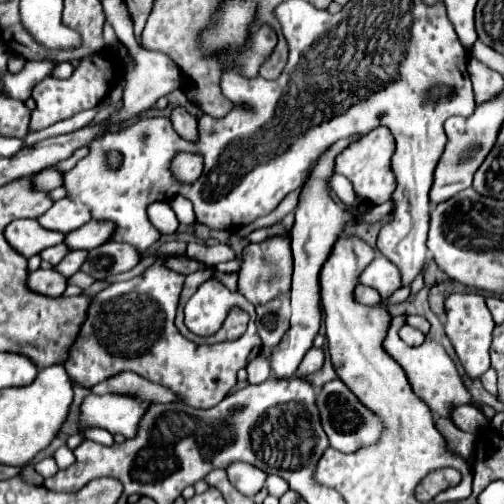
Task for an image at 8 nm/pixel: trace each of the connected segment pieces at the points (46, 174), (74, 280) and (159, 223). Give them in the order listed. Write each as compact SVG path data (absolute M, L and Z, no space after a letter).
M48 168L48 170L42 170L42 174L32 176L32 178L34 178L34 186L36 188L40 188L40 190L54 190L54 188L62 186L64 174L54 170L54 168Z
M76 272L74 276L70 276L68 278L68 284L74 284L74 286L80 286L82 290L86 290L88 286L92 286L96 282L96 278L92 278L90 274L86 274L86 272Z
M152 202L148 206L148 220L156 226L156 230L160 234L174 234L180 226L180 222L168 202Z

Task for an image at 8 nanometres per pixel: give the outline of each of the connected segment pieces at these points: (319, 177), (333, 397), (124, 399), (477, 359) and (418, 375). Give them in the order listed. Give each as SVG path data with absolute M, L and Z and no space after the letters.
M354 135L344 140L338 140L334 146L330 146L318 162L310 170L308 184L304 186L300 194L300 204L296 208L296 224L290 234L290 248L292 248L292 258L294 258L294 274L292 274L292 320L290 320L290 330L284 334L280 344L272 348L272 358L270 358L270 368L272 376L276 378L290 378L296 374L298 364L302 362L304 354L312 348L314 336L320 330L322 324L322 310L320 310L320 270L324 262L328 260L328 254L332 252L334 242L338 236L344 232L346 224L354 220L350 212L340 208L330 196L328 196L328 178L332 176L332 166L334 158L338 152L342 152L353 141L361 135Z
M332 380L328 382L322 392L318 394L318 410L320 410L320 418L322 418L322 426L324 432L328 434L330 446L350 454L354 450L372 446L380 440L382 432L384 432L384 424L380 422L380 418L376 414L372 414L372 410L368 410L354 394L352 390L342 382L342 380Z
M90 394L82 404L80 430L86 426L96 426L108 430L112 436L122 434L126 440L130 440L136 436L150 404L152 402L130 394Z
M450 294L446 298L446 334L454 344L454 350L470 378L478 378L490 368L490 342L494 320L486 308L486 298L480 294Z
M400 315L392 318L392 326L390 326L388 336L384 340L384 348L388 350L388 354L392 354L392 358L396 362L400 362L400 366L404 368L404 372L412 384L412 390L430 406L430 410L434 410L436 414L444 414L448 418L452 406L468 404L468 402L472 402L472 396L466 390L466 386L456 370L456 364L446 354L442 344L438 344L434 340L426 340L422 346L408 346L400 340L398 330L406 324L406 316Z

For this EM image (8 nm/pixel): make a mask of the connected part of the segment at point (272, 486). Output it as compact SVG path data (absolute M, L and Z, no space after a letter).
M268 476L268 480L266 480L266 488L268 488L268 492L270 492L272 496L278 496L278 498L280 498L284 492L290 490L288 482L284 482L280 476Z

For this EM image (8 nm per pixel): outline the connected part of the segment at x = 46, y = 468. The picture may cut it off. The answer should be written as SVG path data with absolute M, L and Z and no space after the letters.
M44 458L44 460L40 460L40 462L34 466L34 470L36 470L42 478L48 478L48 476L52 476L52 474L58 472L58 466L56 466L54 458Z

